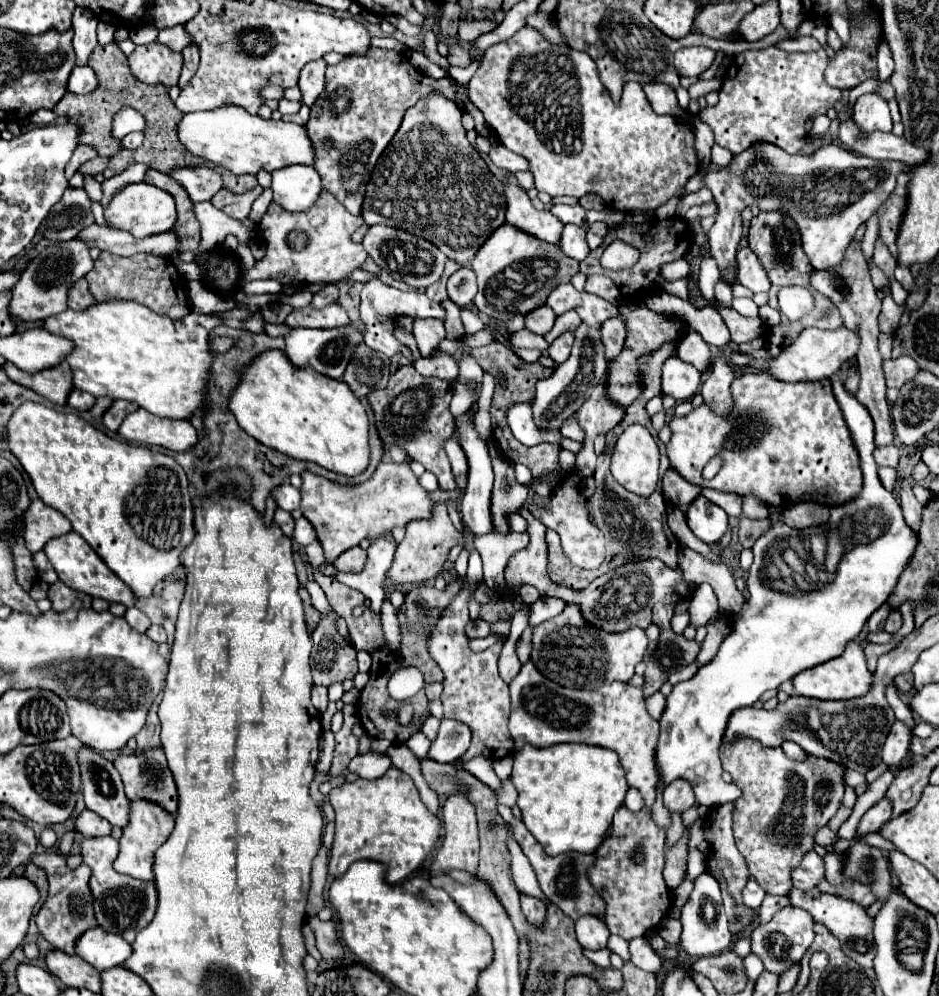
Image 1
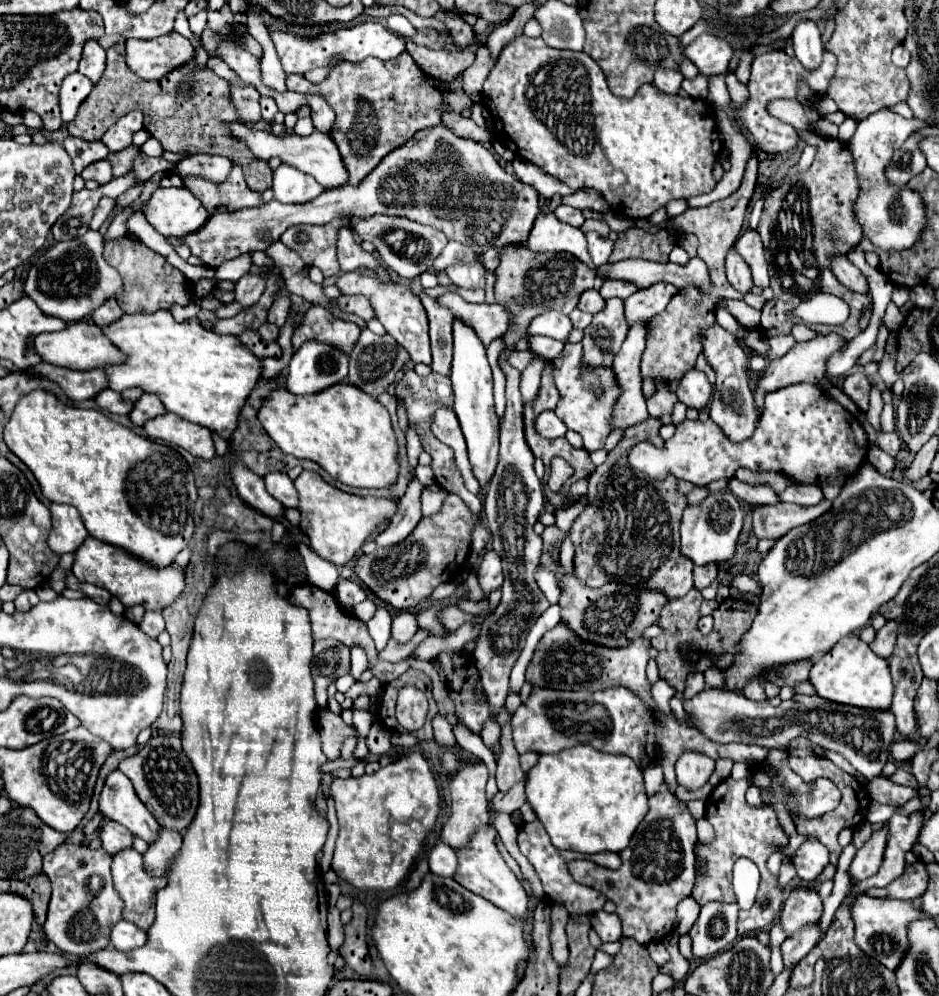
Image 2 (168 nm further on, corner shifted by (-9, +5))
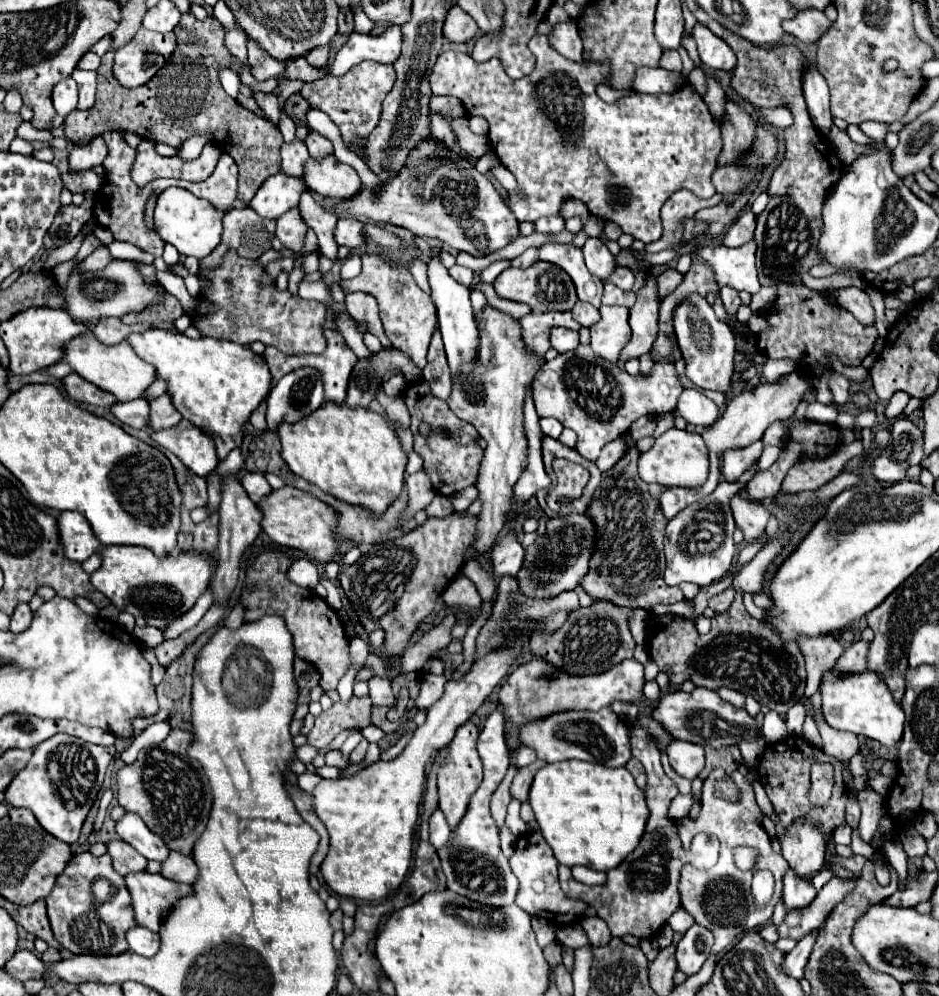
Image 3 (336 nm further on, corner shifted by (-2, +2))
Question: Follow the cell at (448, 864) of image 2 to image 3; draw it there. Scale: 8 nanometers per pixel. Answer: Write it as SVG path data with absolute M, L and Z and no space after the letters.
M433 811L431 819L429 819L429 841L431 841L431 845L439 851L445 845L445 841L449 841L449 837L451 837L451 831L447 827L443 813Z

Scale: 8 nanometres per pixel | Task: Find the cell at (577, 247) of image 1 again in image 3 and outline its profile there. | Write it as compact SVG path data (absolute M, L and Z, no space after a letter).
M589 237L587 243L583 245L583 253L585 253L585 263L587 269L599 277L599 279L607 279L609 273L615 269L615 259L611 255L611 251L605 247L605 243L597 237Z

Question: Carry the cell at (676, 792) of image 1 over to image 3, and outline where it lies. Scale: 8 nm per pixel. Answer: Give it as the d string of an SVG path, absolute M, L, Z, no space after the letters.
M673 741L667 749L667 757L671 767L685 779L693 781L705 767L705 753L703 747L687 743L687 741Z

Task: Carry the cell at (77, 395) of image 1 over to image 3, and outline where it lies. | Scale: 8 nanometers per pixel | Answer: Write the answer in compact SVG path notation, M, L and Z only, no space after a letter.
M133 399L127 403L113 403L109 411L121 421L127 423L129 427L135 429L147 429L147 415L149 415L149 403L145 399Z

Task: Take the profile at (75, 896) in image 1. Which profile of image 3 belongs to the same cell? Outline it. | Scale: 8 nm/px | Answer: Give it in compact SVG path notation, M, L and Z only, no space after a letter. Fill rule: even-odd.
M91 853L73 855L69 865L61 875L57 875L55 887L47 895L47 915L51 931L57 943L69 953L87 953L87 955L115 955L127 951L125 929L135 927L133 907L129 901L129 891L125 889L123 877L113 869L109 855L95 857ZM95 879L107 879L111 883L111 895L105 903L97 903L91 893L91 883ZM83 917L89 919L89 933L85 933Z

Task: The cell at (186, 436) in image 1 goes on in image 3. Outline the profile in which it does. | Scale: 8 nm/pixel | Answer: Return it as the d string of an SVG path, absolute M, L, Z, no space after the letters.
M185 419L175 427L153 431L151 439L177 455L187 469L201 477L215 471L219 463L213 439L205 437L205 433L201 433L201 429L197 429L195 425L189 425L189 421L185 423Z

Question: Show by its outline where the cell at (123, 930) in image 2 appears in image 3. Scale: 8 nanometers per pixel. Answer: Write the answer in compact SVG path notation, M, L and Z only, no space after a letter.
M133 927L125 933L125 939L129 943L129 949L143 957L153 957L159 949L159 935L145 929L145 927Z

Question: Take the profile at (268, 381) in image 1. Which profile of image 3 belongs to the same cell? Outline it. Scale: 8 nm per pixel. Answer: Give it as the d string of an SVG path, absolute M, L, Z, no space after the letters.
M325 403L321 409L315 409L311 415L303 417L297 423L281 423L277 427L277 435L281 441L281 457L289 465L289 469L307 481L321 487L325 493L331 493L337 499L347 503L357 503L371 509L377 517L399 497L405 481L405 465L407 457L399 445L399 439L393 429L385 423L379 413L357 407L351 409L347 405Z

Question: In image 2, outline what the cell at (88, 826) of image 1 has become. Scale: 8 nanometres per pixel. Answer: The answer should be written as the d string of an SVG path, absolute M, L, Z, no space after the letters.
M106 820L100 828L100 838L102 838L102 846L108 854L118 854L120 850L132 848L132 832L128 832L124 826L120 826L118 822Z

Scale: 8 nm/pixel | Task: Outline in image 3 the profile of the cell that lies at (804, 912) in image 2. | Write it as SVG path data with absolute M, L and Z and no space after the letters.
M789 871L783 879L783 903L787 911L797 911L813 903L817 897L817 891L813 889L809 879L797 877L793 871Z

